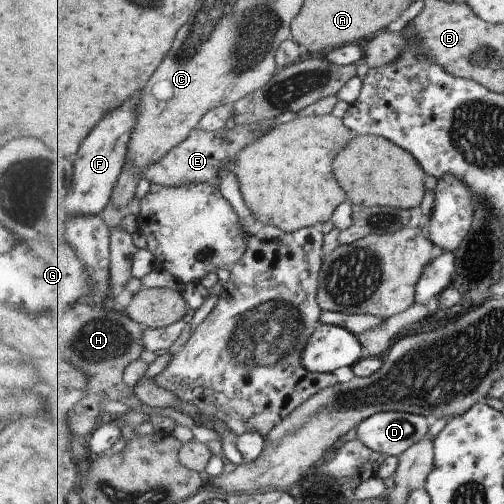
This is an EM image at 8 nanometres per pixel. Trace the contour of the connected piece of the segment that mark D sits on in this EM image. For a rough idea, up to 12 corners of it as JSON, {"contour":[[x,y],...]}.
{"contour":[[384,411],[356,428],[383,456],[399,456],[427,436],[431,420]]}

